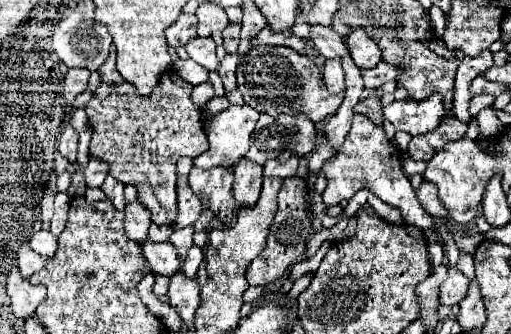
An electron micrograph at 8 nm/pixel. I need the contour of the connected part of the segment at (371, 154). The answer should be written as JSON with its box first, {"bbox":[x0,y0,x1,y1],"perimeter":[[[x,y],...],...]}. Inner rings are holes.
{"bbox":[323,115,437,229],"perimeter":[[[355,115],[351,123],[351,131],[345,137],[343,147],[331,157],[323,169],[327,175],[327,189],[323,191],[323,203],[327,207],[339,205],[341,201],[349,201],[359,189],[369,189],[373,191],[381,201],[397,207],[405,219],[405,223],[417,225],[419,229],[437,229],[429,213],[419,205],[417,195],[407,179],[407,175],[401,169],[401,159],[397,147],[387,139],[383,127],[375,125],[371,119],[365,115]]]}

